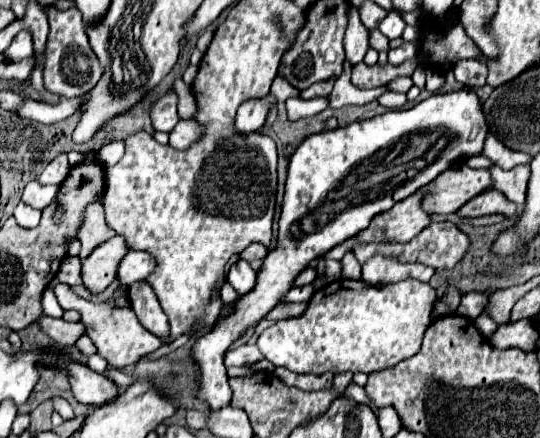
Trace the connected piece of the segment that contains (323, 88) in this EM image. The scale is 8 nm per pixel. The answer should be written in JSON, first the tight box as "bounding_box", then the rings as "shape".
{"bounding_box":[299,78,335,100],"shape":[[[333,78],[333,80],[327,80],[327,82],[317,82],[317,84],[309,86],[309,88],[305,88],[305,90],[299,94],[299,98],[303,98],[303,100],[327,98],[327,96],[331,94],[331,90],[333,90],[333,84],[335,84],[335,78]]]}

